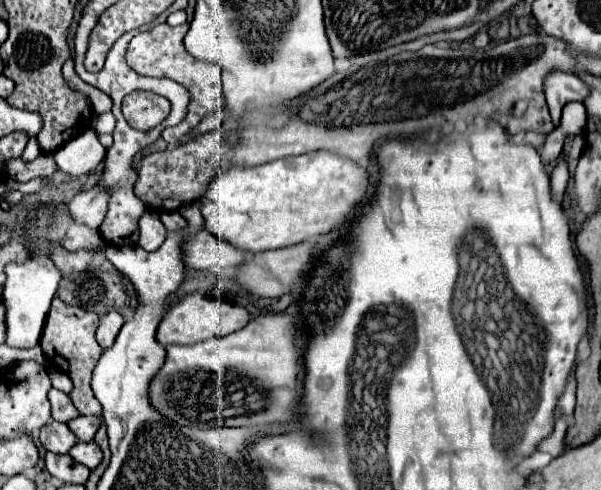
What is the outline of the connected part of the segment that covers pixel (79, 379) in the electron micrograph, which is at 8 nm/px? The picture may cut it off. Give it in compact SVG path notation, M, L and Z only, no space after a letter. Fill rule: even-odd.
M59 297L53 299L43 335L41 335L41 347L47 359L47 367L53 371L63 371L73 381L73 391L69 393L73 405L79 409L81 415L101 415L101 403L95 399L91 389L91 373L97 365L97 359L103 355L103 349L95 341L95 329L99 325L99 317L87 309L71 307L63 303Z

